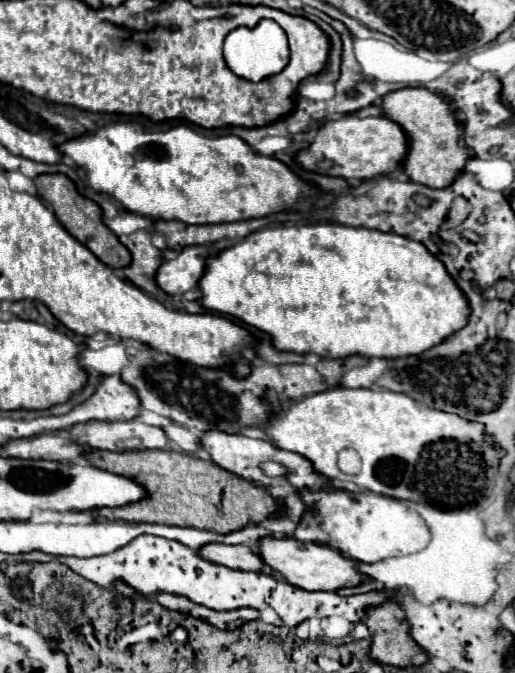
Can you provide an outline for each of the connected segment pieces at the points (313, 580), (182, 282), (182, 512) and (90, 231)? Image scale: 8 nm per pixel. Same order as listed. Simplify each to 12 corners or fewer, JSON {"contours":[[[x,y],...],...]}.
{"contours":[[[265,536],[257,556],[303,590],[357,586],[355,560]],[[207,246],[163,260],[155,282],[169,296],[197,286]],[[89,450],[147,496],[97,518],[227,534],[277,510],[263,488],[165,450]],[[63,174],[35,178],[41,198],[103,264],[131,254],[101,222],[99,206]]]}

